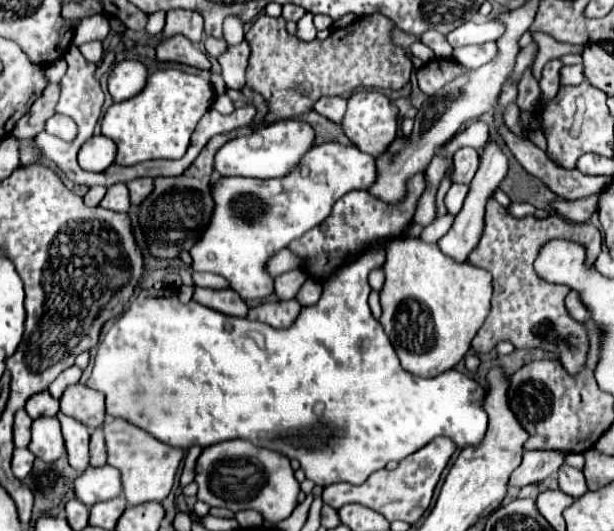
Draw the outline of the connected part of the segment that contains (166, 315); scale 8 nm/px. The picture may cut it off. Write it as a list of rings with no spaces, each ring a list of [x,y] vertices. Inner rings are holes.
[[[373,247],[373,249],[365,251],[355,263],[337,269],[337,273],[333,273],[329,279],[323,281],[321,299],[315,305],[303,307],[297,321],[289,329],[273,329],[265,323],[257,323],[257,321],[249,321],[249,319],[241,319],[241,317],[227,317],[227,315],[221,315],[219,311],[213,311],[213,309],[197,303],[197,301],[181,303],[179,297],[177,297],[177,291],[167,289],[167,287],[159,293],[155,293],[153,289],[145,289],[133,299],[129,309],[111,325],[111,329],[107,331],[103,343],[97,345],[95,365],[93,365],[91,377],[87,379],[85,385],[89,389],[101,391],[105,395],[107,415],[125,417],[125,421],[129,421],[131,425],[137,425],[139,429],[145,429],[149,435],[157,437],[157,441],[161,441],[165,445],[189,449],[193,445],[209,447],[213,443],[221,443],[221,441],[229,441],[229,439],[249,439],[257,447],[277,449],[277,451],[281,451],[289,457],[295,457],[301,463],[301,469],[305,471],[307,479],[311,479],[313,483],[317,483],[321,487],[331,485],[331,483],[339,483],[339,481],[361,485],[371,473],[383,469],[389,461],[405,459],[407,455],[413,453],[413,449],[425,447],[435,437],[449,437],[457,445],[459,451],[463,451],[467,447],[481,445],[481,441],[485,437],[485,431],[487,431],[487,415],[485,415],[485,409],[483,409],[485,389],[475,379],[469,379],[467,375],[463,375],[455,369],[445,371],[445,373],[441,373],[433,379],[421,379],[421,377],[415,377],[415,375],[407,373],[401,367],[399,357],[397,357],[395,349],[391,347],[391,341],[389,341],[387,333],[383,331],[381,323],[373,319],[371,309],[367,305],[367,297],[369,297],[369,291],[371,291],[371,287],[367,283],[367,275],[373,269],[381,267],[383,261],[385,261],[385,249]],[[365,339],[369,339],[369,349],[363,351]],[[316,425],[317,429],[313,429],[313,441],[329,441],[329,429],[331,429],[331,441],[325,443],[325,445],[317,445],[317,449],[305,449],[305,445],[301,445],[301,441],[305,441],[305,437],[309,437],[309,433],[305,433],[305,431],[309,431]]]

